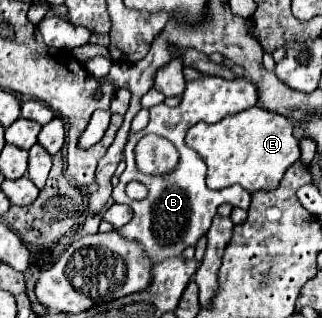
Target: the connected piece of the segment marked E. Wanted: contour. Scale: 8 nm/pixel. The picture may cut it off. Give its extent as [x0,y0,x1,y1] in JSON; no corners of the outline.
[185,107,301,193]

